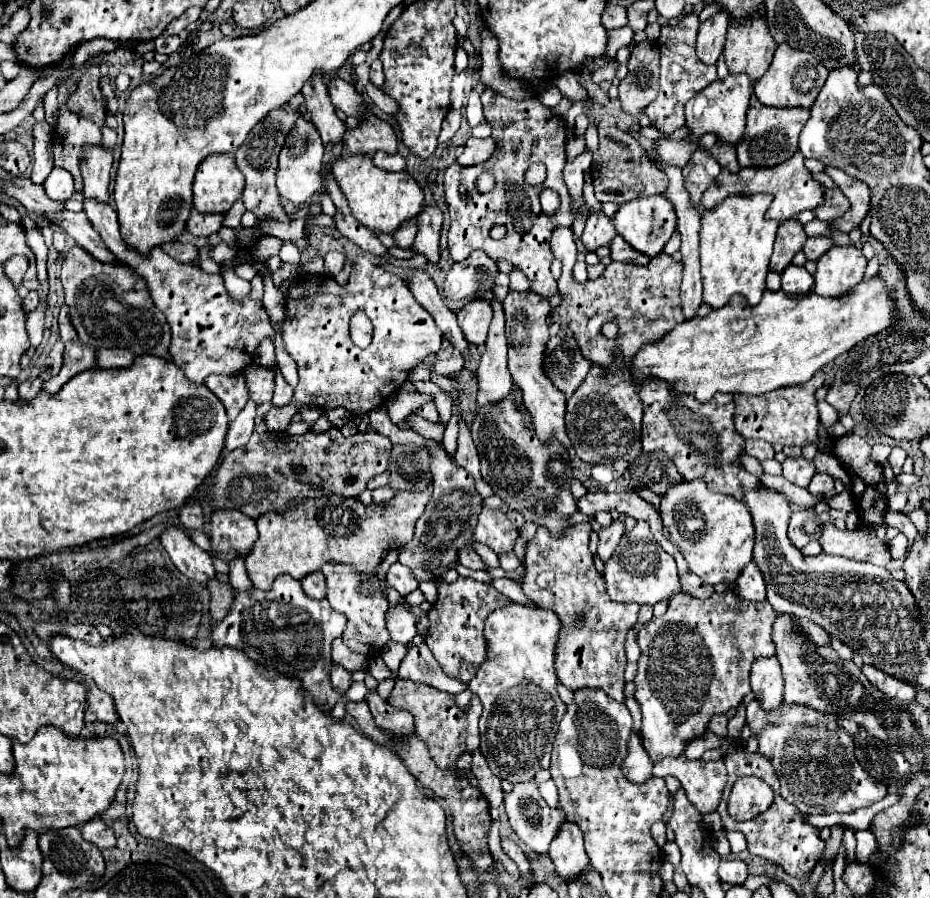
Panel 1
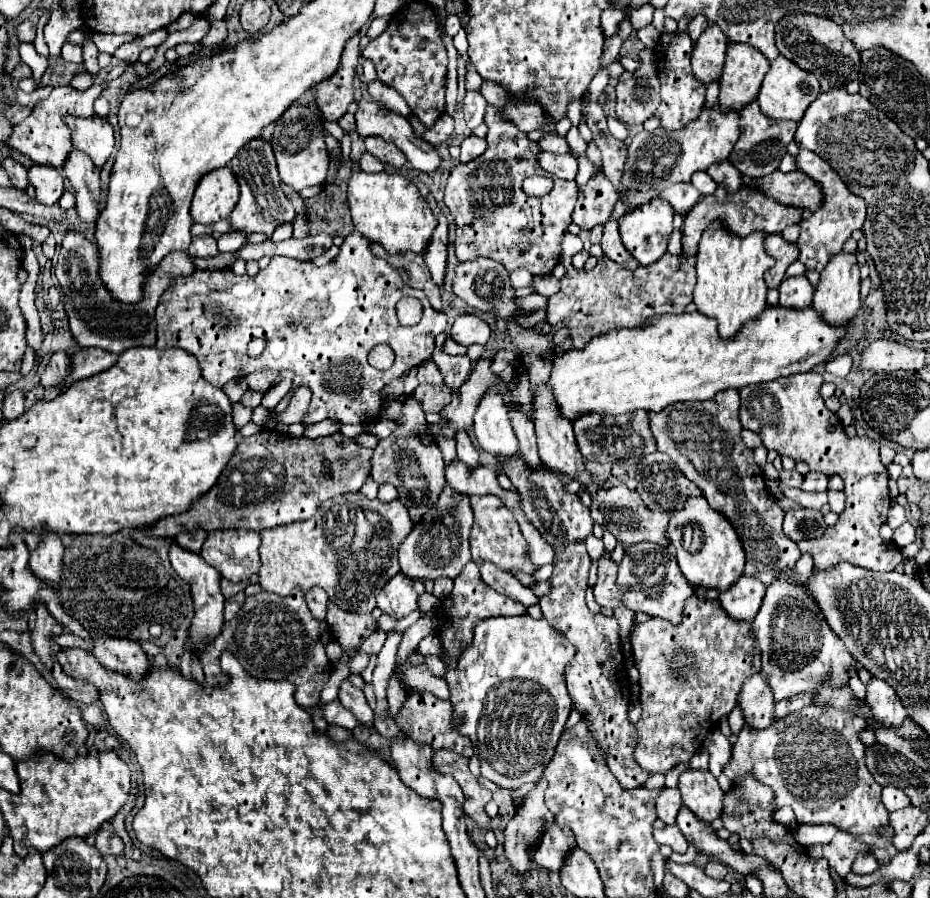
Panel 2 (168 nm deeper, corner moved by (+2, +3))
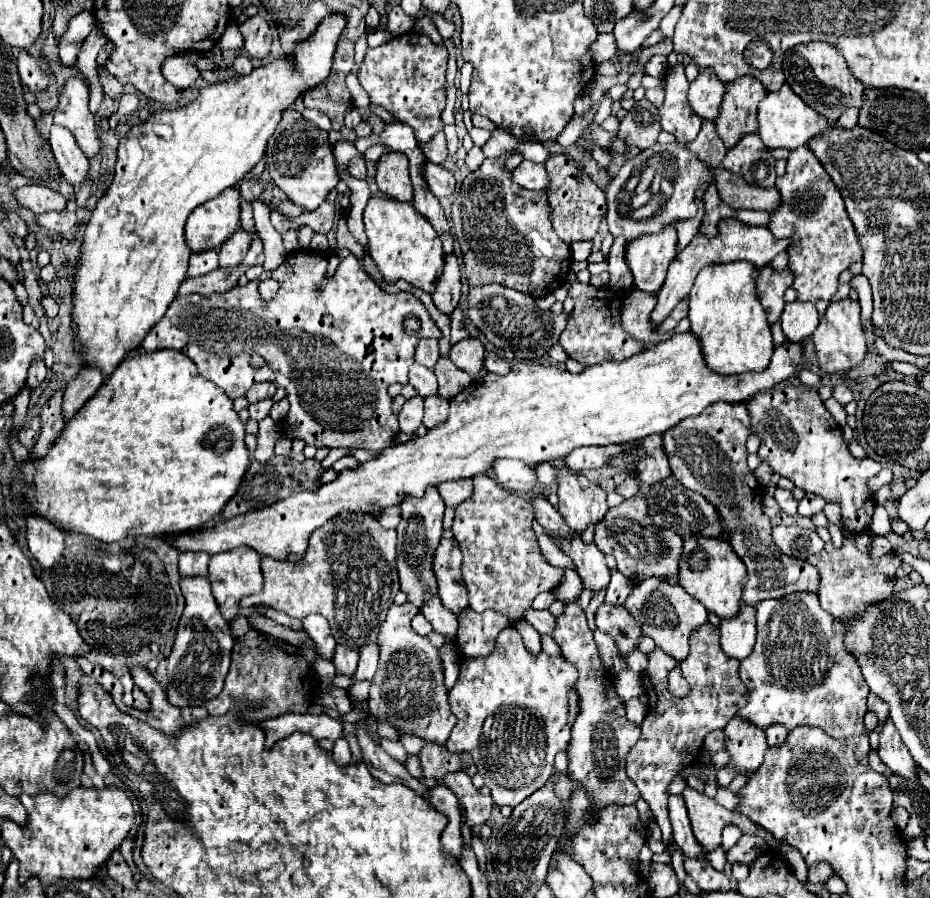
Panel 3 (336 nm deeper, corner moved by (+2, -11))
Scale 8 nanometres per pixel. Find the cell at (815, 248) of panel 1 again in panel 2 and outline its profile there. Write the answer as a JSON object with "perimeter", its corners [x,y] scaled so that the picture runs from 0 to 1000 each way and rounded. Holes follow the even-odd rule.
{"perimeter":[[[860,165],[856,178],[856,189],[867,194],[869,198],[873,198],[882,209],[884,209],[884,229],[873,236],[873,241],[869,245],[860,247],[860,265],[858,265],[858,276],[860,276],[860,292],[867,296],[867,301],[877,301],[884,303],[886,296],[892,292],[895,285],[899,285],[905,278],[905,272],[916,263],[916,258],[920,254],[927,254],[929,245],[931,245],[931,225],[927,225],[927,220],[920,220],[918,216],[914,216],[914,212],[910,209],[910,205],[901,198],[901,194],[875,169]]]}

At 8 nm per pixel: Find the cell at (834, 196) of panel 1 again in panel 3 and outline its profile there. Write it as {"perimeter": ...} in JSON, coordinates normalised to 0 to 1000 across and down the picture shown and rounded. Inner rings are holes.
{"perimeter":[[[770,187],[770,207],[774,214],[774,220],[791,234],[822,234],[830,236],[841,225],[837,220],[837,209],[815,209],[809,205],[802,205],[796,196],[789,196],[787,192],[781,192],[778,187]]]}

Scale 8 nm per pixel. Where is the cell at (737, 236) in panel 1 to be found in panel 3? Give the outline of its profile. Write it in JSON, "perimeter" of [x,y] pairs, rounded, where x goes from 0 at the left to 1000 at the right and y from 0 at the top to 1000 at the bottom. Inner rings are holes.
{"perimeter":[[[802,292],[766,294],[755,298],[742,325],[742,367],[753,376],[759,405],[772,416],[822,412],[828,405],[830,372],[809,307],[811,296]]]}

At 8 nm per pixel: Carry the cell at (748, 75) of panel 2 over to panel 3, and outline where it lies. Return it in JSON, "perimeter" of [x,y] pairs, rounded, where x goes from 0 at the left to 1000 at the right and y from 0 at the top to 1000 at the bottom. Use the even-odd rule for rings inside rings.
{"perimeter":[[[798,85],[781,96],[774,127],[768,134],[772,151],[778,156],[781,165],[787,165],[800,149],[813,147],[815,114],[822,107],[824,98],[819,98],[813,85]]]}

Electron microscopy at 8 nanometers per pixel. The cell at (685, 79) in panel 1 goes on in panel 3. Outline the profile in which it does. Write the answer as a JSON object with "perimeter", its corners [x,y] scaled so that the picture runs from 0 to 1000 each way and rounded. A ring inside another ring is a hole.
{"perimeter":[[[725,71],[714,85],[716,109],[710,120],[712,145],[727,151],[729,160],[742,160],[755,140],[755,131],[746,127],[740,116],[740,94],[742,91],[738,89],[735,71]]]}

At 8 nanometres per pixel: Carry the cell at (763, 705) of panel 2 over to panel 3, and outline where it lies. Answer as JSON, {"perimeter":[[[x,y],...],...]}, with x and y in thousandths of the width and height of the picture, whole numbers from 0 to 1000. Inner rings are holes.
{"perimeter":[[[789,797],[781,811],[781,835],[785,837],[785,849],[772,857],[772,873],[783,875],[791,862],[813,857],[826,833],[824,815],[819,811],[811,811],[804,802],[794,802]]]}

